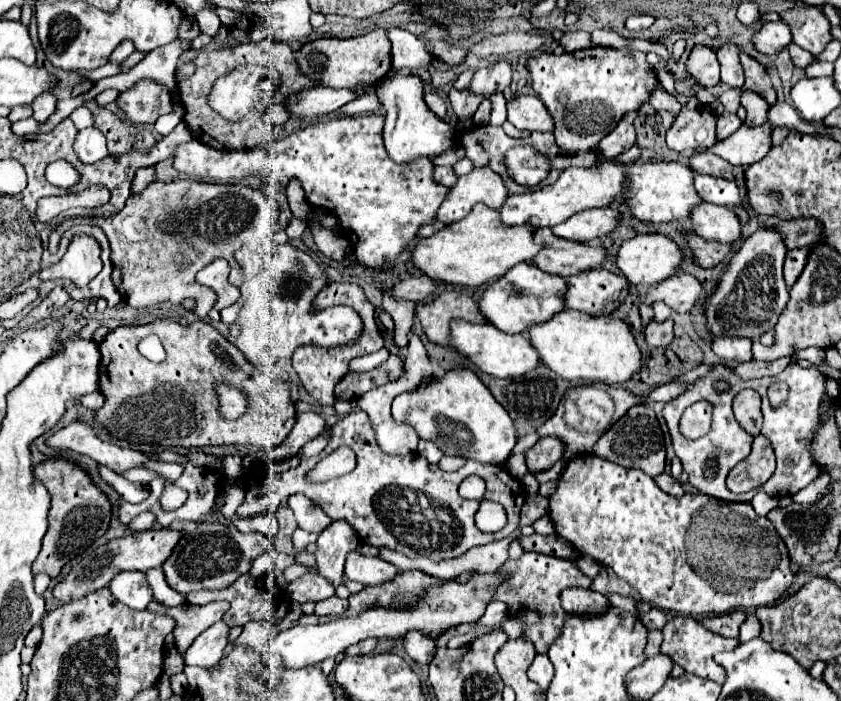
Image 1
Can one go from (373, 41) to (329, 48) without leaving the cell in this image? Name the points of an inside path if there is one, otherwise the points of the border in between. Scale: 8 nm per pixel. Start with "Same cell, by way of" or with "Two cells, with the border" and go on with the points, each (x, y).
Same cell, by way of (351, 47)

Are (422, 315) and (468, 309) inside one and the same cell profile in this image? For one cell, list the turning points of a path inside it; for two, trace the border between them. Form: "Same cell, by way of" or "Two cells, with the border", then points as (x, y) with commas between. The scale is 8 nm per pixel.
Same cell, by way of (445, 308)

